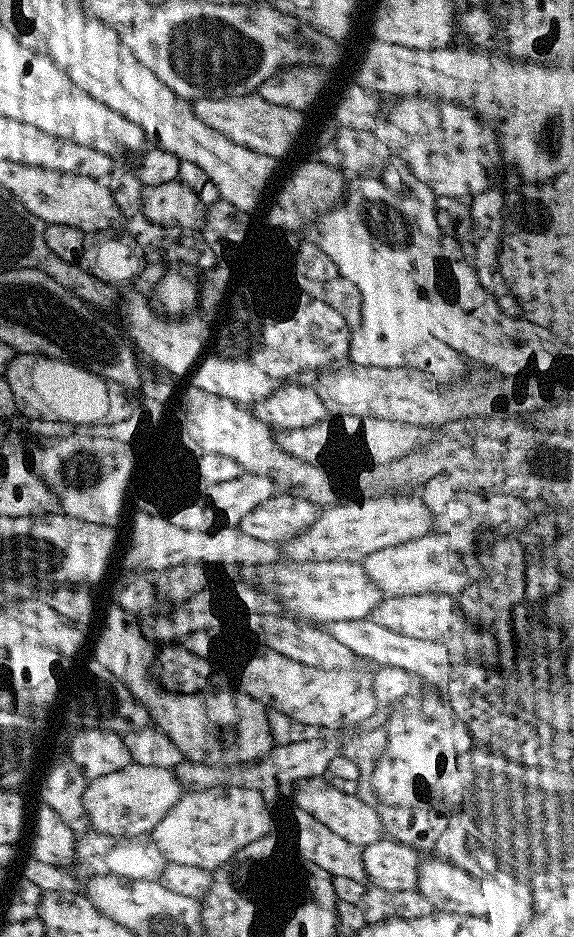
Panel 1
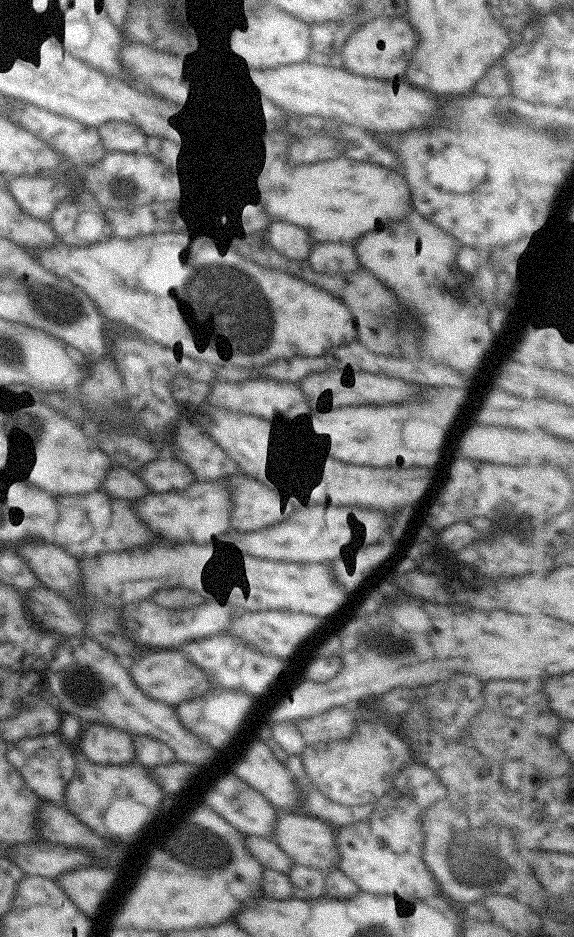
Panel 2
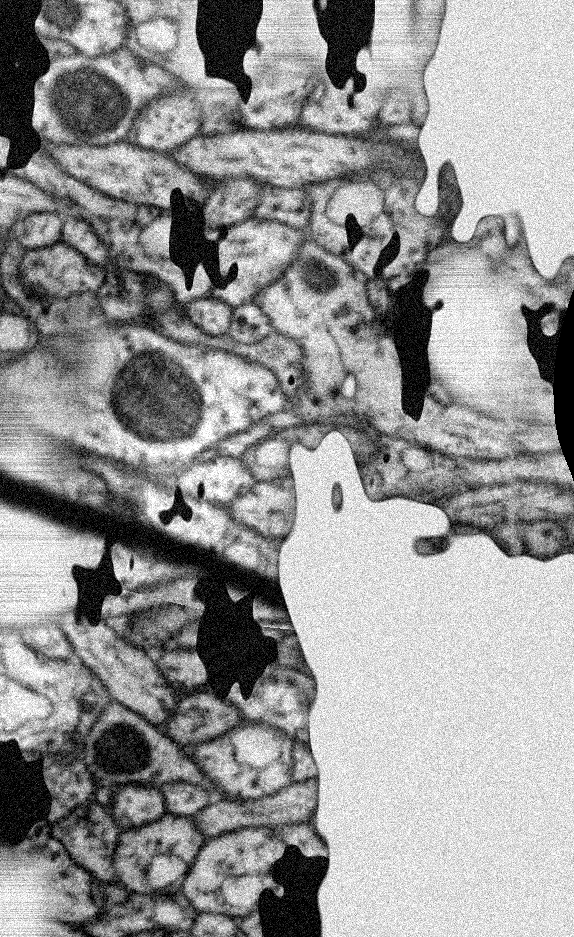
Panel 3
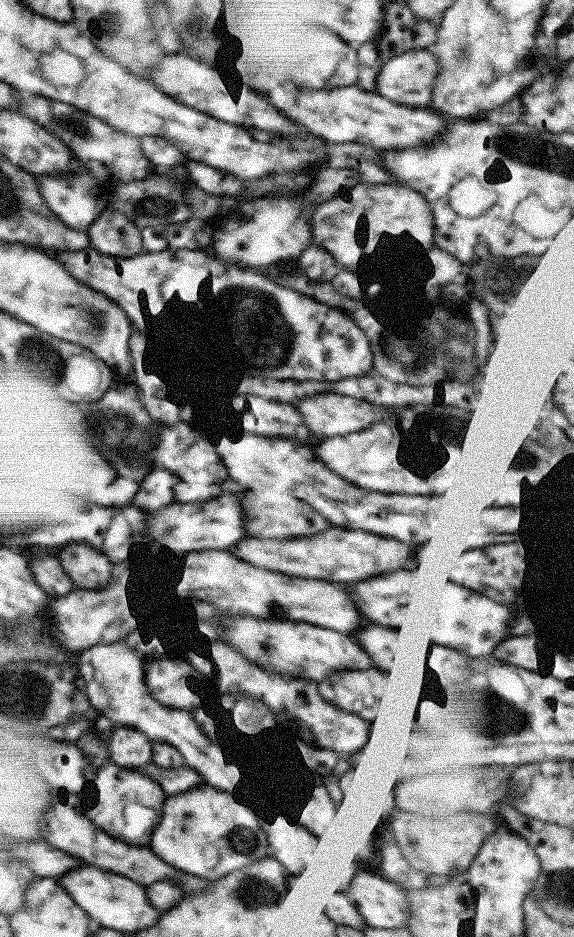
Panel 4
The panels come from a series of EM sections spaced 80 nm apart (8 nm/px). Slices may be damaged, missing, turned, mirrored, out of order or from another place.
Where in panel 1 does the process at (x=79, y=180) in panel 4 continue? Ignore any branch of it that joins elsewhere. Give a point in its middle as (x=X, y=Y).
(x=65, y=242)

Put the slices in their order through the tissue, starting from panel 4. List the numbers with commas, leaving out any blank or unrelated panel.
4, 2, 3, 1

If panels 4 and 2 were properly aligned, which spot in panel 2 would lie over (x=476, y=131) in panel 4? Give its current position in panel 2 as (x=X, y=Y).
(x=452, y=103)

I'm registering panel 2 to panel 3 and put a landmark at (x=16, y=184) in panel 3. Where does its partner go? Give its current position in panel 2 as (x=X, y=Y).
(x=107, y=88)

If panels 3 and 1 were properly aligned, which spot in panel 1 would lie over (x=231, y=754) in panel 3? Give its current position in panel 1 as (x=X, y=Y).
(x=203, y=714)

